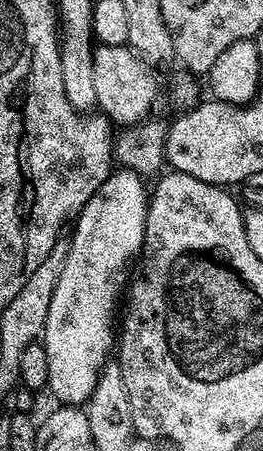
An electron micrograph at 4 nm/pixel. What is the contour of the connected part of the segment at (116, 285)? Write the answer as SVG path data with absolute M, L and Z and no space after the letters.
M119 167L111 171L104 186L100 186L100 190L96 190L96 194L88 198L82 213L73 221L74 236L69 237L68 258L64 258L64 270L60 270L60 282L56 282L52 306L48 306L48 318L40 337L40 342L48 354L46 388L63 405L85 405L90 399L92 390L96 390L96 382L103 366L111 359L112 349L116 344L116 313L119 311L124 289L128 284L126 267L130 263L133 265L142 251L148 203L146 184L147 181L143 177L128 168Z

